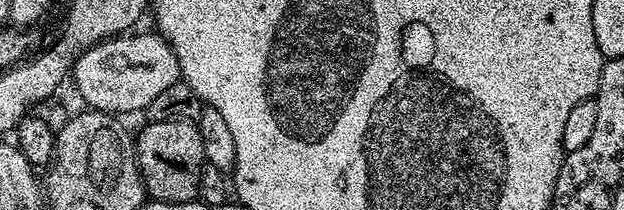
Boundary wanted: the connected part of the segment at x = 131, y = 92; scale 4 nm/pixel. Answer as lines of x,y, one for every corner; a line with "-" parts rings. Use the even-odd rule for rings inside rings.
156,31
137,32
113,36
110,40
101,40
91,50
87,50
73,63
71,69
71,84
77,87
77,92
86,100
88,107
95,112
122,114
121,112
138,112
153,101
167,86
181,80
181,67
173,47

